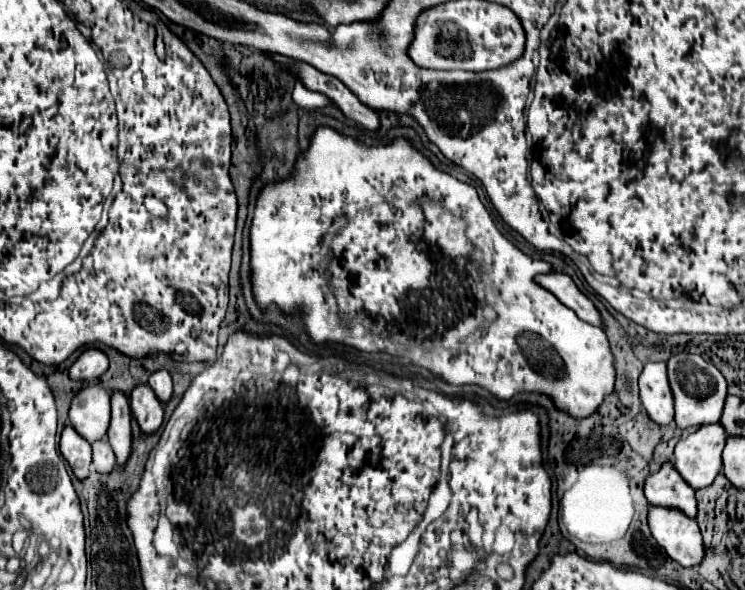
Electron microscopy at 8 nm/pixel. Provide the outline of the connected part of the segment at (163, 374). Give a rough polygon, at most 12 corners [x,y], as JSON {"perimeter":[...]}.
{"perimeter":[[155,371],[149,377],[163,403],[169,401],[173,393],[169,371]]}

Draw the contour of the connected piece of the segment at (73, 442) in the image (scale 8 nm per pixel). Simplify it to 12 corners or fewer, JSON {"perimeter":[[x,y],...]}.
{"perimeter":[[71,425],[61,431],[59,445],[79,479],[89,475],[91,443]]}

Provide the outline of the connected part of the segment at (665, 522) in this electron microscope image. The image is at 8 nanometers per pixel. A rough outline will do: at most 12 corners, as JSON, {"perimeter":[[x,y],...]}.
{"perimeter":[[649,505],[655,541],[683,567],[703,561],[697,521]]}

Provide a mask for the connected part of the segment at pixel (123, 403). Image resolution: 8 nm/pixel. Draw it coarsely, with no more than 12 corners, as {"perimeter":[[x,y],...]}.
{"perimeter":[[121,391],[111,393],[107,437],[117,463],[131,453],[131,409]]}

